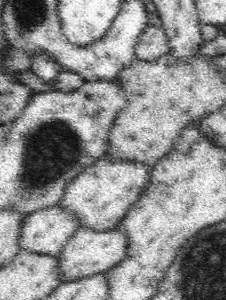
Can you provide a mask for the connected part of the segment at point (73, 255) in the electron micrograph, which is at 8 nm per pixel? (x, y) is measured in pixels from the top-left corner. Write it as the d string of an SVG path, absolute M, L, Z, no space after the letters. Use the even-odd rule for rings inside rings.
M80 226L74 232L74 236L68 241L62 253L58 255L61 271L65 275L64 282L91 277L93 274L107 273L112 267L125 259L129 240L126 232L122 232L120 228L96 230Z

